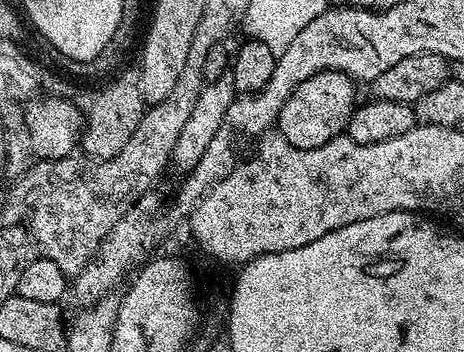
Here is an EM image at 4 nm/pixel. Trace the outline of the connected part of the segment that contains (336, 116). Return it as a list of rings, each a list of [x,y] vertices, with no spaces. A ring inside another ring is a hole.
[[[323,70],[309,76],[280,108],[278,133],[283,134],[293,148],[302,150],[321,148],[321,144],[340,137],[346,131],[347,121],[357,105],[355,87],[356,83],[349,75],[337,70]]]

